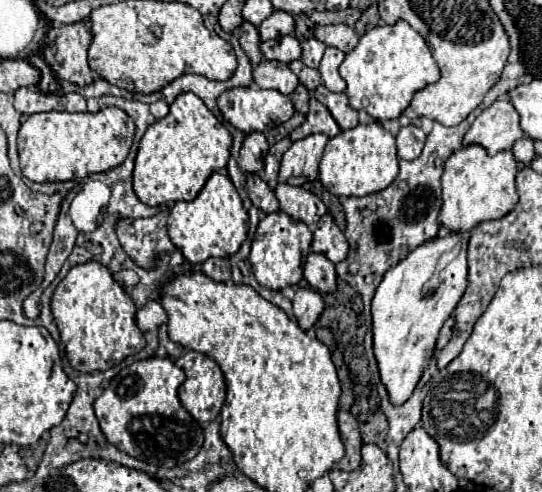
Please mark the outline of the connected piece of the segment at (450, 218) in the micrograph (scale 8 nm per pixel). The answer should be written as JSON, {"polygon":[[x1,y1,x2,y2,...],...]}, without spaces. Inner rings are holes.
{"polygon":[[467,145,457,149,443,167,443,207,439,213,439,223,451,231,465,233,477,227,481,221,507,215,517,203,515,175,517,161,511,151,501,151,491,157,481,145]]}

